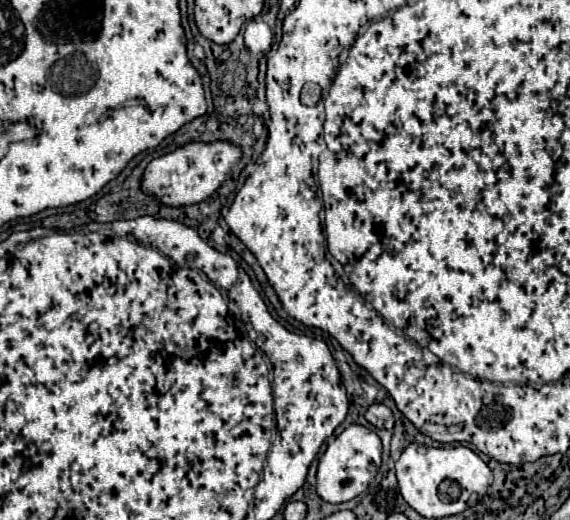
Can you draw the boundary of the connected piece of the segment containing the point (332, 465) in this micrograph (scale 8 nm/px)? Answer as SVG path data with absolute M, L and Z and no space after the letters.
M351 424L327 446L325 454L319 458L317 486L315 486L317 494L329 504L349 502L367 490L369 482L377 476L379 466L381 466L379 436L361 424Z

